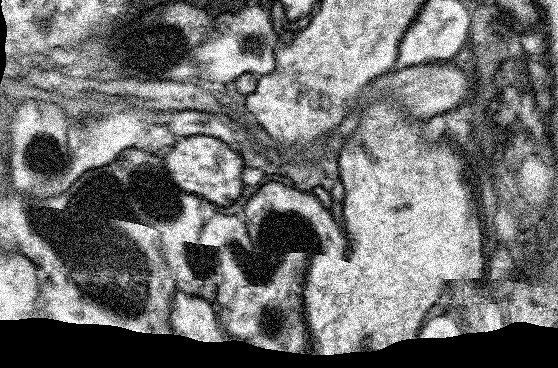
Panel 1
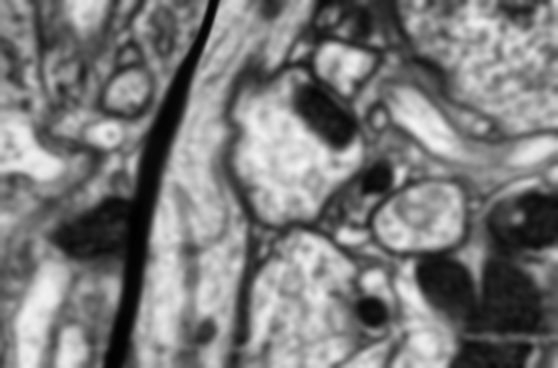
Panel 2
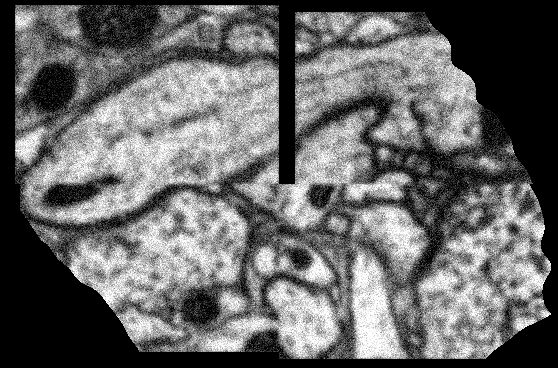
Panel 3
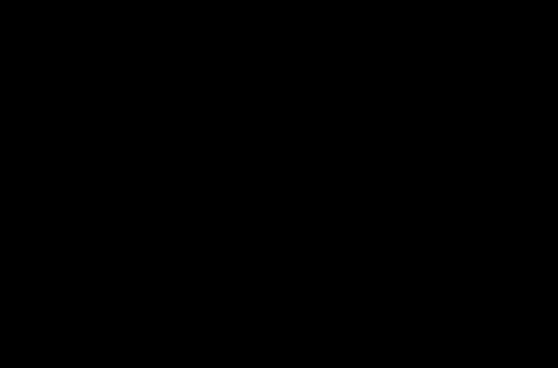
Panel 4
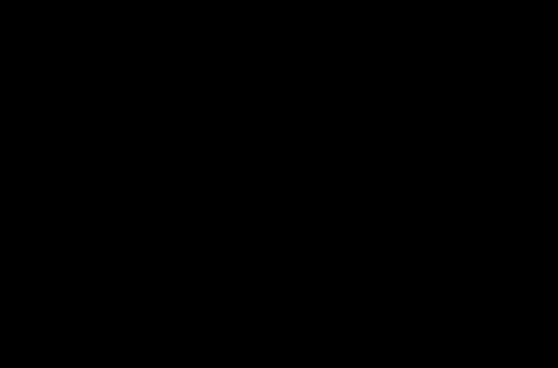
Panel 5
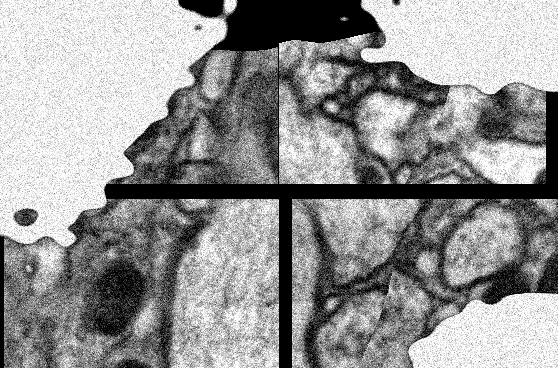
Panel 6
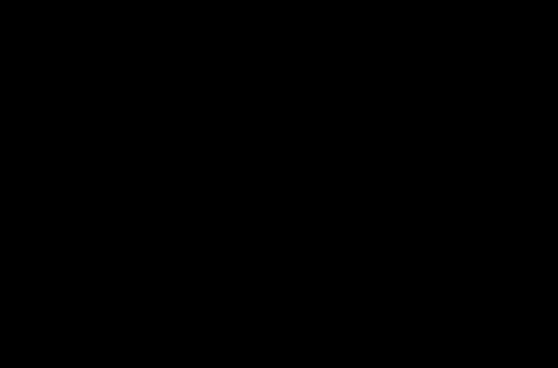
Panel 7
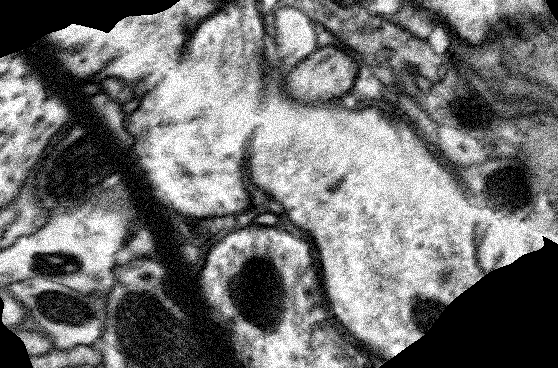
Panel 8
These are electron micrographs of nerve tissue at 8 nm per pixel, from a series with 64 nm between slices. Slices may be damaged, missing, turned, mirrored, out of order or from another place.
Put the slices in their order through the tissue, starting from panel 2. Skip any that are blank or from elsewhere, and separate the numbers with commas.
2, 3, 6, 8, 1

